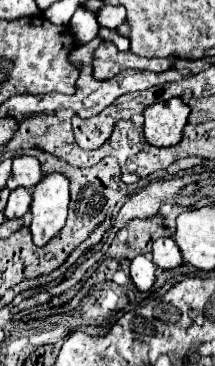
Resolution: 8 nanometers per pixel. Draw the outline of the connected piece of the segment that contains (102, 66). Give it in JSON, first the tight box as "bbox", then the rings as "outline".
{"bbox":[92,44,176,80],"outline":[[[100,44],[94,52],[92,66],[94,66],[96,80],[108,80],[126,68],[166,72],[166,68],[172,68],[174,60],[176,60],[174,56],[158,58],[158,60],[146,60],[146,58],[134,56],[132,52],[120,52],[114,44]]]}

